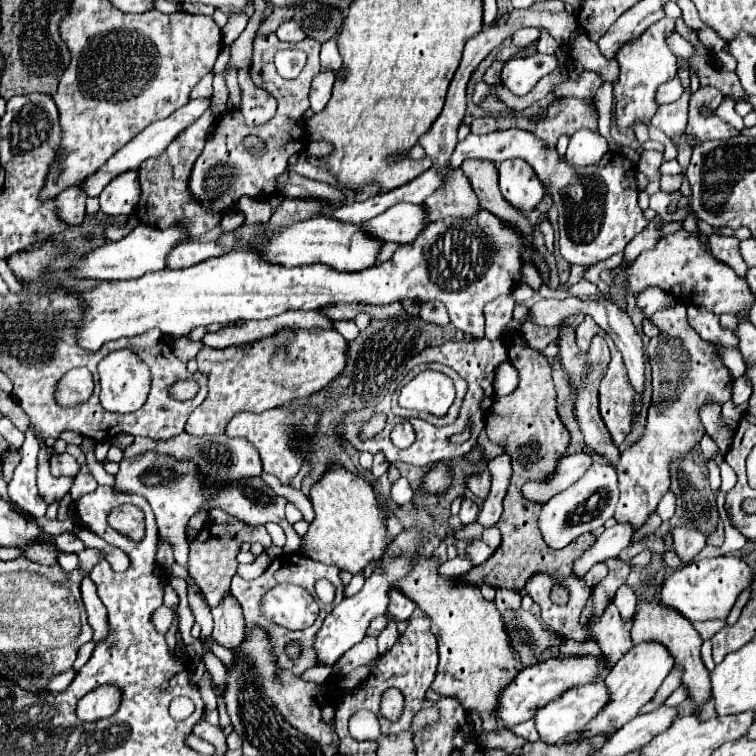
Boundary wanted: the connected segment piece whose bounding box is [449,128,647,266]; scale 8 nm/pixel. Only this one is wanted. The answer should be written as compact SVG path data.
M509 128L509 130L495 130L489 134L481 134L481 136L469 134L463 142L457 144L457 148L449 160L449 166L459 168L465 158L487 158L487 160L493 160L499 164L511 156L521 156L523 160L527 160L533 166L533 170L537 172L541 184L545 188L549 188L551 198L559 210L559 252L569 264L591 266L601 260L607 260L609 256L623 252L627 242L647 226L647 220L643 218L643 210L637 204L639 190L637 190L637 182L635 182L635 166L621 154L607 152L597 164L571 166L565 160L565 156L559 156L557 148L547 148L547 144L541 138L537 138L535 134L531 134L527 130L519 130L519 128Z

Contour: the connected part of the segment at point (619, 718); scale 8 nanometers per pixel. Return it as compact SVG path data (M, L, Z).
M639 642L635 644L607 674L605 684L609 686L609 694L613 694L613 702L597 714L589 726L585 726L583 736L595 736L595 734L613 734L617 732L623 724L627 724L631 718L639 714L639 710L655 696L657 688L673 668L673 656L661 642Z

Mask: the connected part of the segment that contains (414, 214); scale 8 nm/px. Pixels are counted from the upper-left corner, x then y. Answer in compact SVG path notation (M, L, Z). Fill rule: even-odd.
M401 202L367 222L367 232L383 242L413 242L427 226L427 208L423 204Z

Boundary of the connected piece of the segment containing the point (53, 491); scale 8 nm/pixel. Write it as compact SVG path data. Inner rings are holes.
M41 442L41 452L39 452L37 468L37 488L39 494L43 496L45 504L51 506L59 502L70 491L73 484L73 477L62 476L56 478L49 472L49 460L45 454L45 444Z

